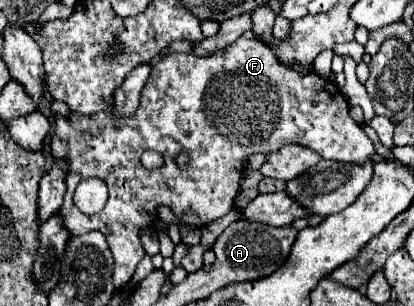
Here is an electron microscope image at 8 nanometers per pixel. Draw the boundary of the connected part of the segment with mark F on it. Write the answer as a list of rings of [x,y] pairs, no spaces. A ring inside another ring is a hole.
[[[239,37],[235,43],[231,43],[227,49],[223,49],[223,53],[215,53],[215,55],[211,55],[211,57],[195,57],[193,53],[171,53],[171,55],[167,55],[165,59],[161,59],[157,65],[153,65],[151,75],[149,75],[149,79],[147,79],[147,83],[145,83],[145,87],[143,87],[143,91],[141,91],[141,105],[139,105],[139,109],[137,109],[137,113],[135,113],[133,119],[113,119],[109,111],[101,111],[101,113],[89,115],[89,117],[71,113],[69,119],[55,115],[55,135],[53,135],[53,139],[51,139],[51,153],[53,153],[53,157],[65,157],[65,159],[69,159],[67,193],[65,193],[65,201],[63,201],[63,207],[61,207],[61,215],[63,215],[63,221],[65,221],[67,229],[71,231],[71,235],[89,233],[89,231],[101,231],[101,233],[107,237],[107,243],[109,243],[109,247],[111,247],[111,251],[113,251],[113,257],[115,257],[113,283],[115,283],[115,287],[119,289],[119,287],[123,287],[123,285],[129,283],[131,275],[135,273],[137,263],[139,263],[139,261],[143,259],[143,255],[145,255],[145,251],[143,251],[143,247],[141,247],[141,241],[139,241],[139,231],[141,231],[141,227],[147,227],[147,225],[153,223],[153,219],[157,219],[157,207],[159,207],[159,205],[167,205],[171,211],[179,211],[179,219],[181,219],[181,222],[185,225],[191,227],[205,227],[205,225],[209,225],[211,221],[215,221],[215,219],[227,215],[227,213],[235,207],[233,201],[235,201],[235,195],[237,195],[237,191],[239,191],[239,181],[241,181],[241,173],[243,173],[243,169],[241,169],[241,167],[243,167],[243,161],[245,161],[249,155],[253,155],[253,153],[265,153],[265,155],[269,155],[269,153],[281,149],[281,147],[287,145],[287,143],[305,145],[305,147],[317,151],[323,159],[333,159],[333,161],[341,161],[341,163],[353,163],[353,165],[373,163],[371,155],[377,153],[377,151],[375,151],[375,143],[373,143],[373,141],[367,137],[367,133],[349,117],[349,103],[347,103],[347,99],[343,97],[343,93],[339,91],[339,87],[337,87],[335,83],[331,83],[329,79],[319,77],[317,73],[297,73],[297,71],[293,71],[293,69],[287,69],[285,65],[281,65],[281,63],[277,61],[273,49],[271,49],[267,43],[263,43],[263,41],[255,39],[255,37],[251,37],[251,39]],[[145,149],[155,149],[155,151],[159,151],[159,153],[163,155],[163,159],[165,159],[165,165],[163,165],[161,169],[157,169],[157,171],[145,169],[145,167],[141,165],[141,153],[143,153]],[[179,151],[189,151],[189,157],[191,157],[189,163],[187,163],[187,167],[183,167],[183,169],[175,163],[175,155],[177,155]],[[89,177],[99,177],[99,179],[103,179],[103,181],[107,183],[107,187],[109,187],[109,201],[107,201],[105,209],[103,209],[101,213],[97,213],[97,215],[85,215],[85,213],[81,213],[81,211],[75,207],[75,203],[73,203],[75,187],[77,187],[83,179],[89,179]]]

